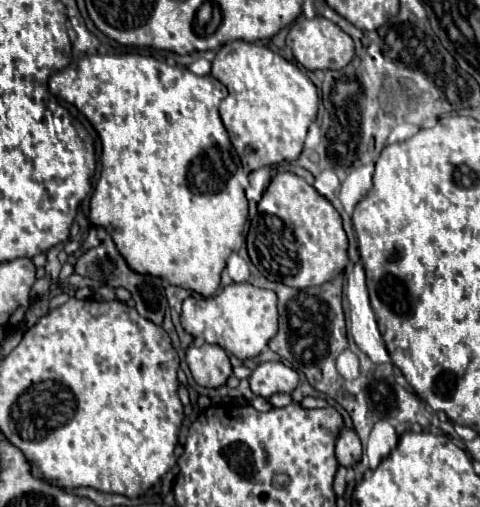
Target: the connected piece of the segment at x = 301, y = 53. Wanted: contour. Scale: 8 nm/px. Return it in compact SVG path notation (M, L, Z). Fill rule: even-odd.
M298 16L286 36L286 46L292 48L294 58L306 70L342 70L354 56L352 38L340 26L332 24L322 16L314 16L314 18Z

